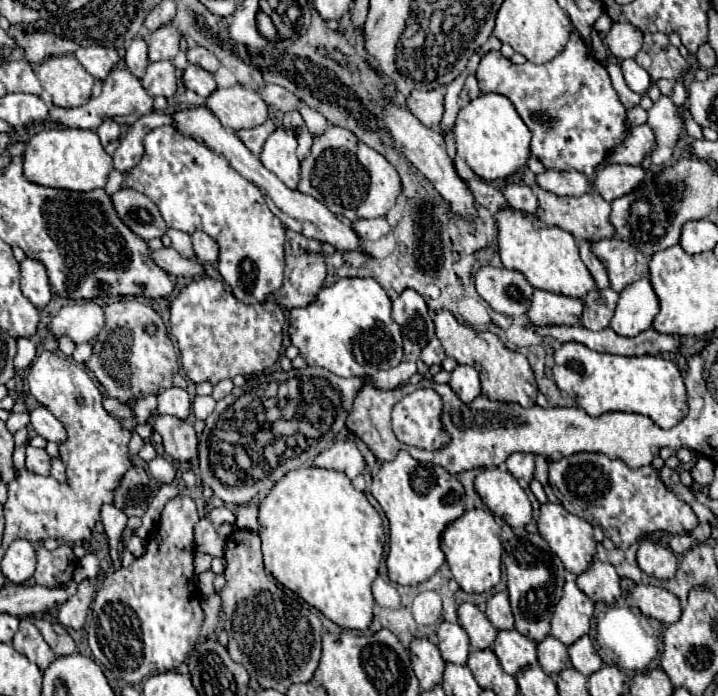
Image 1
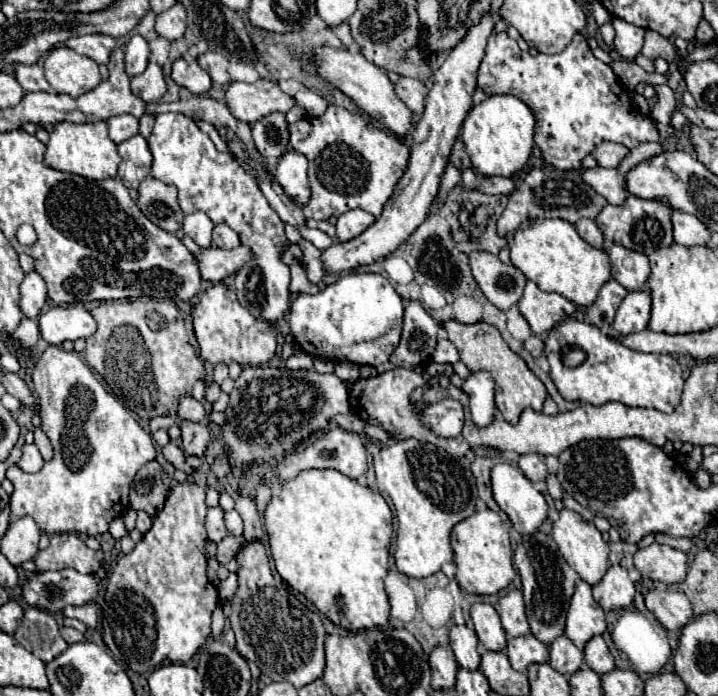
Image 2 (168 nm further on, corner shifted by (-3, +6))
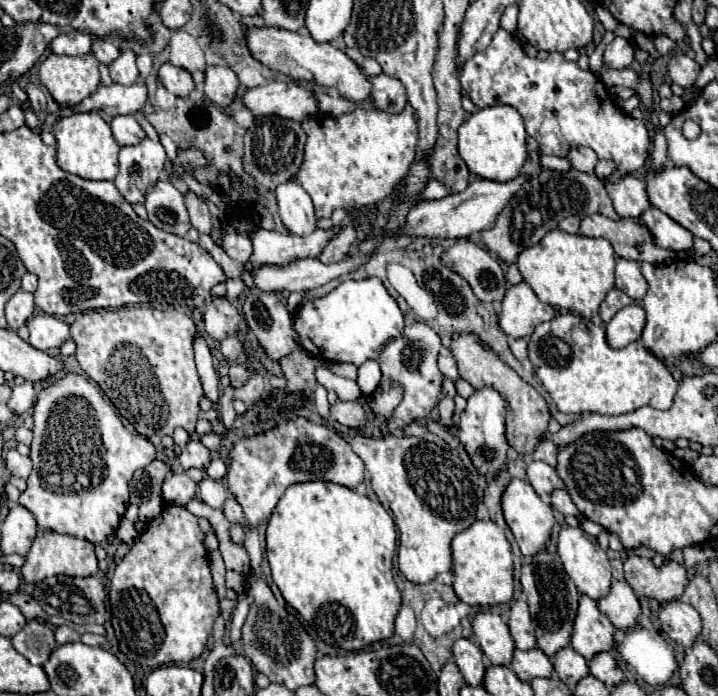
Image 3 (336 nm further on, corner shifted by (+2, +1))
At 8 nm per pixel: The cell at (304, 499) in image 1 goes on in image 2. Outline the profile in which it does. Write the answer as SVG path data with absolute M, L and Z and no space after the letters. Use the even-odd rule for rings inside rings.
M303 470L293 480L285 482L279 488L279 492L273 494L273 498L265 510L265 528L269 534L269 546L271 546L271 554L273 554L275 568L279 572L279 576L293 590L301 592L309 602L313 602L317 606L317 610L323 612L333 624L337 624L349 632L357 632L357 630L365 630L365 628L373 628L373 626L385 626L389 622L389 600L387 600L383 580L385 580L387 570L389 570L389 546L391 546L391 536L393 536L393 514L391 514L385 498L379 492L373 492L371 488L361 486L357 480L343 476L337 470Z

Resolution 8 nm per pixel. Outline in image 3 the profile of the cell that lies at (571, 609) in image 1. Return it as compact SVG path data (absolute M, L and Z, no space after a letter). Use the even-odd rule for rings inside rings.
M580 595L574 627L572 649L590 661L600 651L610 651L614 645L614 625L598 611L596 601L588 595Z

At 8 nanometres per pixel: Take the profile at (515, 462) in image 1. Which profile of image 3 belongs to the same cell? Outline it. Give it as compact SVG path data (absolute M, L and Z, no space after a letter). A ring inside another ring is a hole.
M532 461L532 463L528 463L526 465L526 477L528 477L530 485L534 487L534 491L538 495L542 495L542 493L550 495L552 489L560 487L560 483L562 483L560 477L556 475L554 467L550 467L544 461Z

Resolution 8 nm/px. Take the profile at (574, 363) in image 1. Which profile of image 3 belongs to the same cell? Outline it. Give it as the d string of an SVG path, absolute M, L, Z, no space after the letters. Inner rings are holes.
M560 315L548 323L540 323L528 341L528 353L536 365L536 375L562 413L622 415L642 405L666 411L678 387L664 361L646 351L640 343L614 349L608 345L600 325L588 323L578 315ZM578 325L588 327L588 345L584 347L572 339L572 329Z

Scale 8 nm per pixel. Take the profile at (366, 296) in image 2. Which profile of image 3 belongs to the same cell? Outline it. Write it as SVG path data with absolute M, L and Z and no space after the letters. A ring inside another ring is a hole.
M378 277L362 279L362 281L342 281L336 289L332 289L328 295L318 299L304 301L298 311L292 315L292 327L298 335L298 343L306 353L310 353L316 359L324 359L330 363L352 363L360 367L366 359L378 359L382 347L398 337L404 329L404 315L396 301L388 295L386 287Z

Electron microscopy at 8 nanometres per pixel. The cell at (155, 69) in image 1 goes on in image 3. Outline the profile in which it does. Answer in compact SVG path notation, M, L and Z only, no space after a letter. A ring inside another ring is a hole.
M136 81L130 87L114 83L110 87L98 87L98 91L92 93L92 97L86 97L80 105L72 109L76 111L102 109L108 115L116 117L116 115L128 115L128 113L140 111L146 99L148 99L148 89L142 81Z

